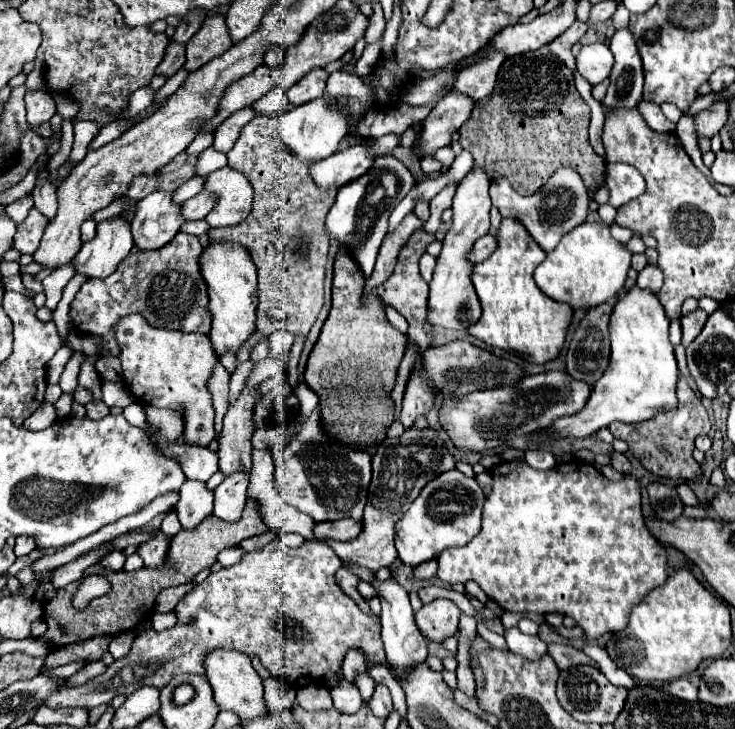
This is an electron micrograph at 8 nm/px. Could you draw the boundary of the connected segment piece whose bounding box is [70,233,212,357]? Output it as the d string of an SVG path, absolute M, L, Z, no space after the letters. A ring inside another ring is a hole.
M178 233L168 245L156 251L140 251L138 247L132 247L130 255L108 279L88 279L80 287L70 303L70 317L76 329L100 337L104 357L120 355L114 327L122 317L132 313L140 313L152 327L208 335L212 319L206 309L208 293L204 279L200 279L200 267L196 263L200 251L202 245L198 237L188 233Z

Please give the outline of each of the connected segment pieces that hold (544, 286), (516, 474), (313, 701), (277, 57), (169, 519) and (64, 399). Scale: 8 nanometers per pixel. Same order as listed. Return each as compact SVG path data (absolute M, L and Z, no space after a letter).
M582 223L564 235L560 245L550 251L548 257L536 267L534 281L550 299L568 303L572 309L588 311L618 295L630 269L630 257L632 255L624 249L624 245L612 239L608 225Z
M580 459L556 465L550 471L536 471L524 461L506 461L506 463L500 463L498 467L494 467L490 473L494 477L494 483L492 483L492 493L486 497L486 503L484 503L482 529L464 547L446 549L440 553L440 557L438 557L438 579L440 581L444 581L448 585L476 581L482 587L482 591L504 611L538 613L538 615L548 615L548 613L568 615L584 630L583 639L586 643L589 642L589 639L596 641L602 635L612 635L626 629L628 615L630 615L632 607L636 607L636 603L640 603L644 599L644 595L648 595L652 589L666 583L666 579L668 579L666 549L656 539L652 539L650 531L644 527L644 517L642 517L642 509L640 509L640 483L634 475L626 475L622 481L614 483L614 481L606 479L594 465L584 463Z
M306 685L306 687L300 687L296 691L296 703L302 709L314 709L314 711L332 709L330 691L324 685Z
M280 45L270 47L270 49L266 51L266 55L264 55L264 63L266 63L268 67L272 67L272 69L282 67L282 63L284 63L284 55L286 55L286 51L284 51Z
M170 511L166 517L164 517L164 521L162 521L162 533L164 535L168 535L168 537L174 537L182 527L180 527L180 521L176 519L176 513L174 511Z
M62 395L58 399L56 407L56 419L66 419L70 415L70 405L72 405L72 395Z

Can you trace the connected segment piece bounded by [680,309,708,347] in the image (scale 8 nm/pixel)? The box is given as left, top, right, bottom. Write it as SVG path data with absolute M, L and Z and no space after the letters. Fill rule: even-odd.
M696 309L696 311L692 311L692 313L688 313L688 315L684 315L682 317L682 345L684 347L688 347L696 337L698 337L698 333L702 331L702 327L704 327L704 323L706 323L706 313L702 311L702 309Z

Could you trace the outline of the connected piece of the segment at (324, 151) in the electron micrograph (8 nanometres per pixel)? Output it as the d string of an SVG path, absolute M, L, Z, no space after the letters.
M328 95L312 99L300 107L292 107L284 115L280 115L282 139L298 155L298 159L306 163L316 163L338 151L338 143L346 133L348 133L348 115L344 115L344 109L336 107Z

